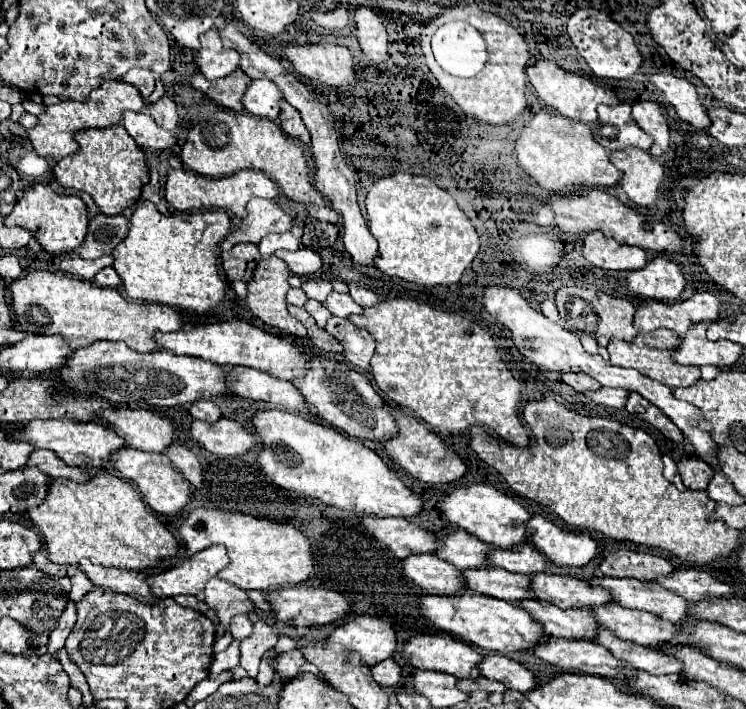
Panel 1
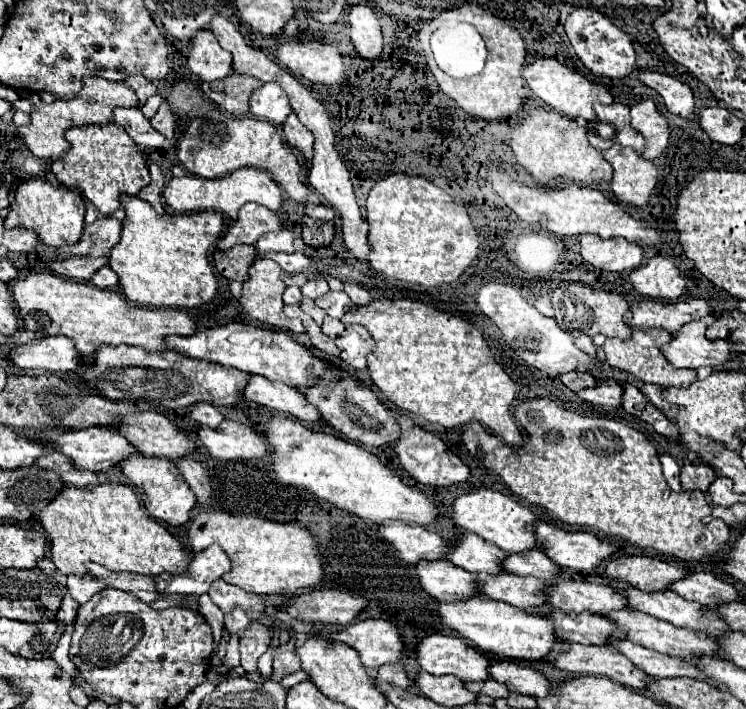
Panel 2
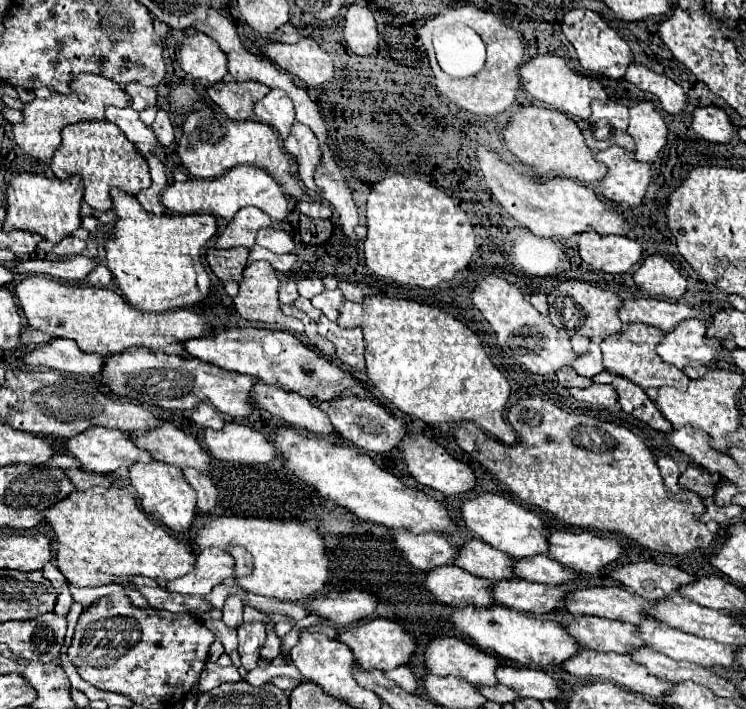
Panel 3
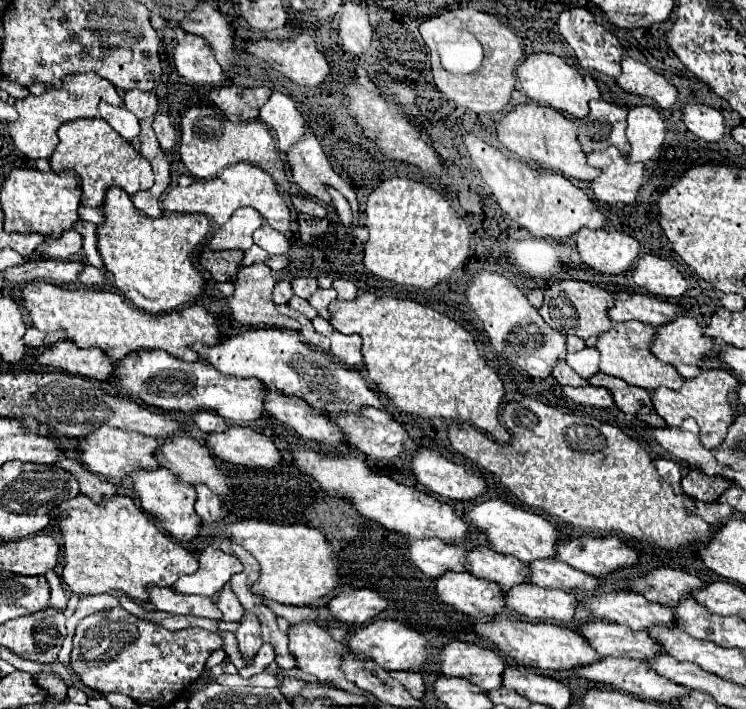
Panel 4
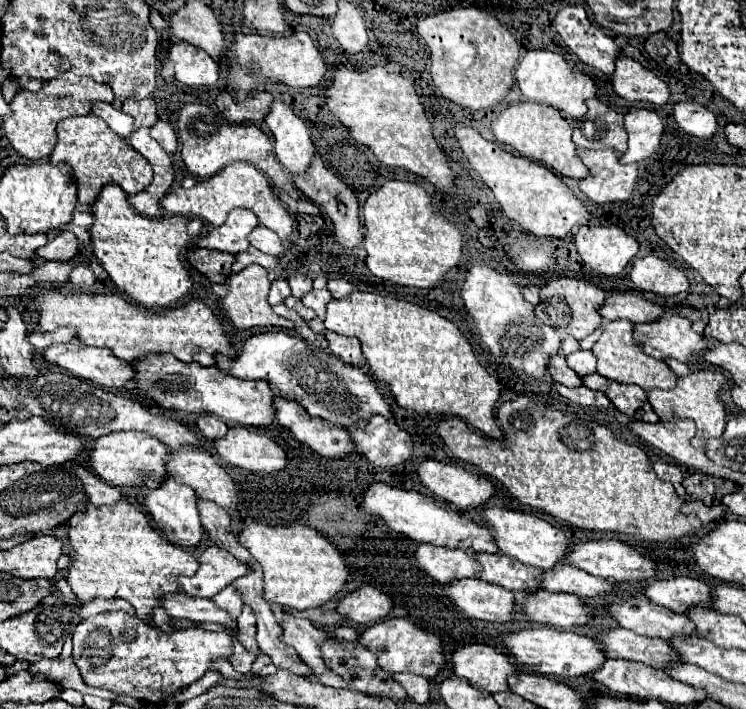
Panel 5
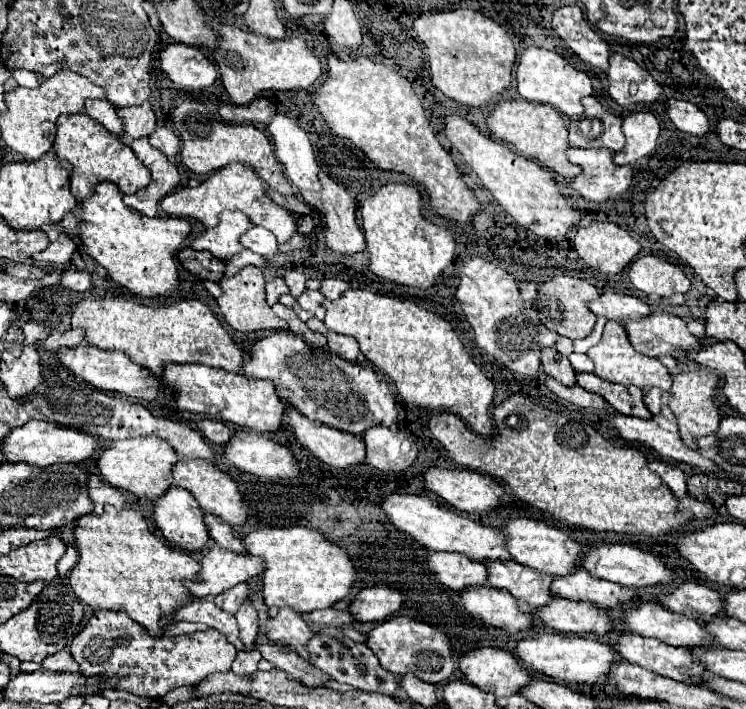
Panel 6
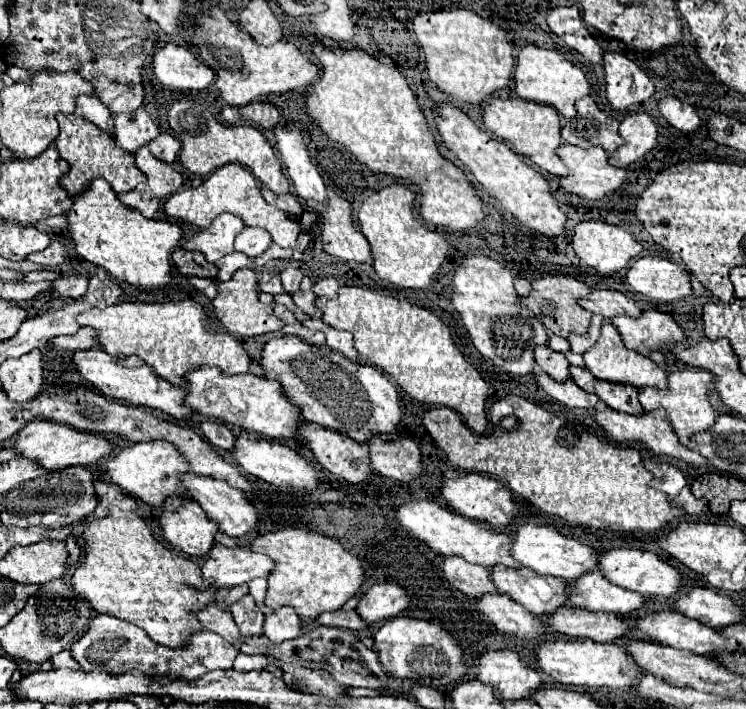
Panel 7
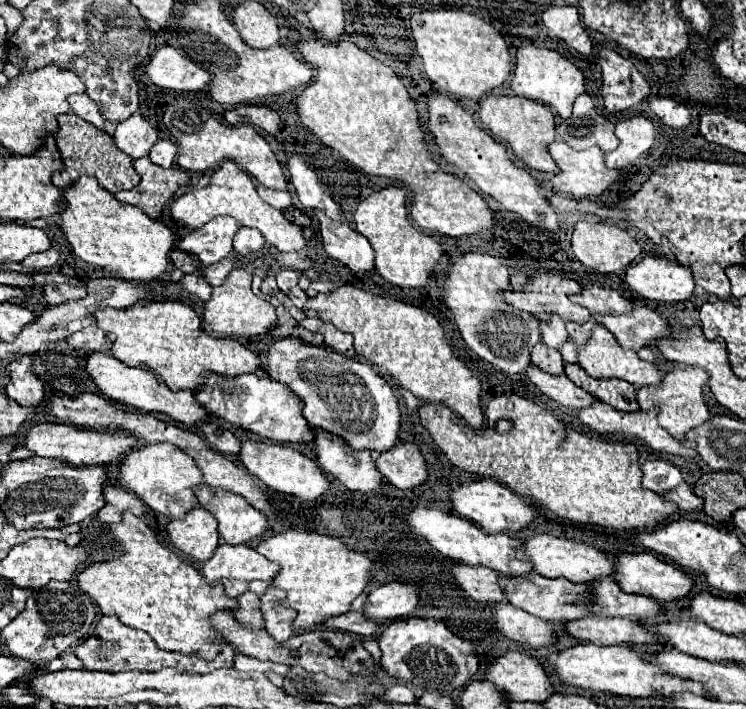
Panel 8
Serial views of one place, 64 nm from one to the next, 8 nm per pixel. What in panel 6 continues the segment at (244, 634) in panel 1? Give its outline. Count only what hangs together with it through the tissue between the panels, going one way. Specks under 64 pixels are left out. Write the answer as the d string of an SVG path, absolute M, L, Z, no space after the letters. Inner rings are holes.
M236 584L236 586L232 586L230 590L226 590L226 592L222 592L220 596L216 596L214 602L216 602L216 606L220 606L222 610L234 614L246 598L248 598L248 586Z

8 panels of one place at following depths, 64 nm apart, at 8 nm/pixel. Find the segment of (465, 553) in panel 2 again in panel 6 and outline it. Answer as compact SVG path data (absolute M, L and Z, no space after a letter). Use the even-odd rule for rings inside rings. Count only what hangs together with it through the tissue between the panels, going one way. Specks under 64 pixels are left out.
M490 560L484 562L488 570L488 584L508 590L512 596L530 604L530 608L544 606L550 600L552 576L524 568L516 560Z

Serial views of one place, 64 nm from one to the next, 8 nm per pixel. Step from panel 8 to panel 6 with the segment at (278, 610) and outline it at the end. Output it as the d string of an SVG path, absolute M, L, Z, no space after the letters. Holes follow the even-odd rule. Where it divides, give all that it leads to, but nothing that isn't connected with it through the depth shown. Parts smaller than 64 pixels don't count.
M280 608L278 616L268 622L268 636L272 640L284 642L304 660L310 660L308 640L314 636L314 632L310 630L308 622L292 608Z

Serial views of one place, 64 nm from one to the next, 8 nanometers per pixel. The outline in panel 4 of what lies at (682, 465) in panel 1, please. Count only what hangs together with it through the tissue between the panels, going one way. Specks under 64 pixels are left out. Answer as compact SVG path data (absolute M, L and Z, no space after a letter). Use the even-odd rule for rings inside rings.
M690 470L682 478L682 490L702 502L716 502L720 492L728 488L730 482L724 480L722 476L708 476L702 470Z

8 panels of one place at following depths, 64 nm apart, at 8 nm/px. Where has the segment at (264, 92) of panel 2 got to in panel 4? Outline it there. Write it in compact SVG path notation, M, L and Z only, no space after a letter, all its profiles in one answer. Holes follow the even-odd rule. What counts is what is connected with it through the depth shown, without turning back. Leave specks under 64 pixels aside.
M274 90L268 102L260 108L260 122L274 130L278 140L278 150L286 154L286 150L304 134L304 120L296 112L294 102L284 94Z

